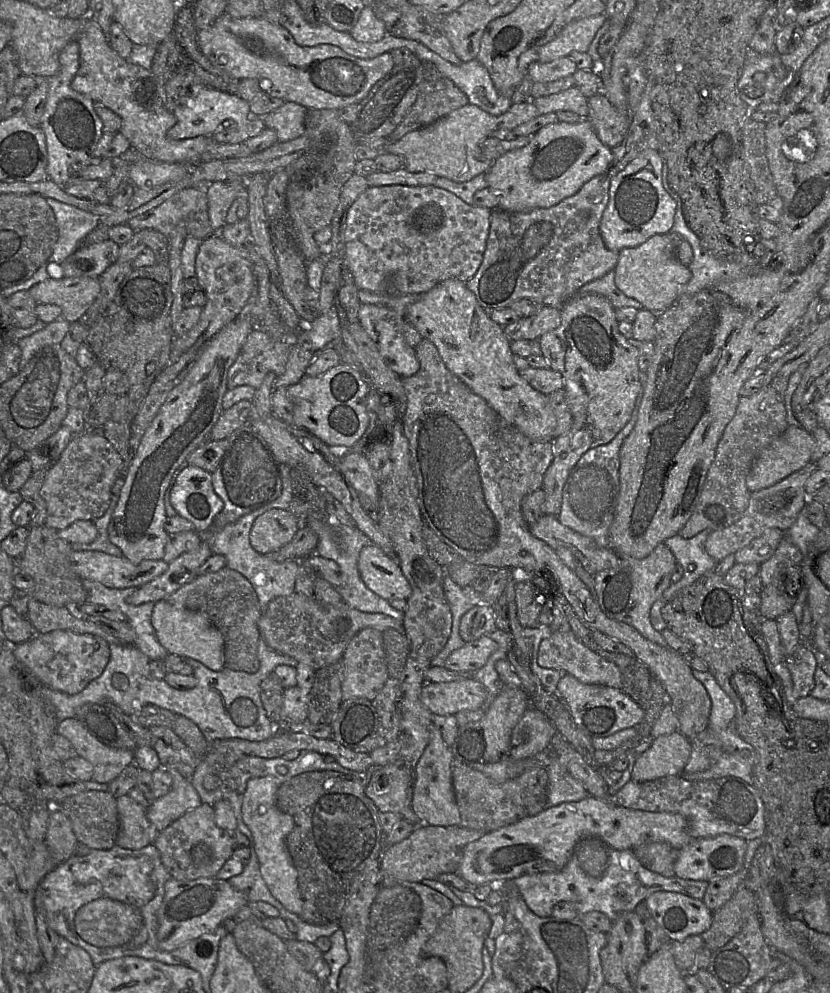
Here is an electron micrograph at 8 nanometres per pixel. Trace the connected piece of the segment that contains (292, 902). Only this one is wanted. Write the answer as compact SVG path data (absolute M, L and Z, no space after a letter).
M274 776L248 780L241 807L241 817L252 834L255 862L268 891L284 909L298 915L302 909L302 899L298 887L297 871L286 846L286 837L293 829L294 821L290 815L277 807L277 790L278 784Z

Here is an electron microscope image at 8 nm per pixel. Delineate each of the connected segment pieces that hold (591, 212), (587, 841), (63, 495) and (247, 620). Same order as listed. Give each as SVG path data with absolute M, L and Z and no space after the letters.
M647 81L641 100L630 118L624 140L612 148L611 163L603 173L586 182L577 193L550 208L537 208L523 212L492 210L482 263L476 274L465 282L466 287L475 295L482 308L510 308L512 303L525 298L560 309L567 300L578 293L583 285L614 270L618 262L618 253L606 247L600 234L600 222L608 204L611 179L644 150L658 150L659 122L652 111L650 92L651 82Z
M595 836L586 837L579 841L570 860L562 870L524 875L509 882L513 882L521 892L529 909L539 917L550 917L553 907L557 903L569 901L576 904L580 915L599 911L606 914L612 921L622 912L634 911L640 902L645 901L651 894L658 891L677 892L703 900L709 884L707 881L685 880L677 876L664 877L654 873L640 863L632 849L614 849Z
M100 431L75 434L46 473L40 496L46 503L45 523L56 531L77 520L96 520L107 510L113 484L122 471L123 459Z
M227 566L204 575L196 575L164 600L176 607L204 611L224 637L224 666L226 668L254 673L259 668L257 656L260 632L258 621L261 609L251 583L238 571Z

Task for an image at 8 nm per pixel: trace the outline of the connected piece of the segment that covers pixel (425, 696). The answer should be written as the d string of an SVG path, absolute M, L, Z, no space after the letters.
M473 678L427 682L421 690L422 703L437 715L455 715L461 710L476 710L481 708L485 699L484 685Z

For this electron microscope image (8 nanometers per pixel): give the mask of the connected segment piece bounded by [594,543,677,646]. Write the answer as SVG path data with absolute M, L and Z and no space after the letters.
M661 543L645 558L619 557L619 563L615 567L594 575L594 590L602 611L608 617L634 627L648 640L667 646L662 633L655 630L651 624L650 609L672 584L671 576L677 564L673 553Z

